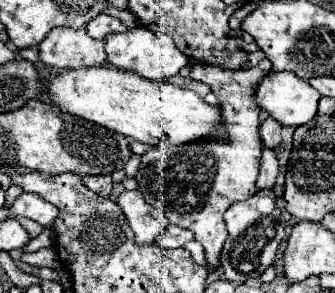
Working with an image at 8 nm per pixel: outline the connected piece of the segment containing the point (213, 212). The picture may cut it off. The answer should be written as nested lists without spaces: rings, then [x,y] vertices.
[[[262,59],[256,67],[240,69],[238,73],[226,73],[224,69],[218,69],[218,67],[206,65],[206,63],[190,61],[190,65],[192,65],[190,77],[196,81],[208,83],[212,93],[220,101],[220,115],[222,115],[220,129],[224,131],[224,137],[212,137],[212,139],[184,143],[178,147],[168,147],[168,151],[162,151],[160,145],[152,147],[140,159],[142,163],[140,163],[136,181],[138,181],[138,191],[144,195],[144,199],[150,205],[158,207],[168,217],[168,221],[172,225],[190,229],[194,233],[194,239],[198,243],[202,243],[202,247],[206,251],[206,259],[210,261],[210,265],[218,267],[220,265],[218,253],[220,253],[220,249],[228,237],[226,223],[224,223],[222,215],[228,209],[228,205],[232,205],[240,199],[248,199],[256,191],[256,177],[260,171],[260,157],[262,157],[262,141],[260,141],[260,123],[262,121],[260,121],[260,109],[258,109],[256,99],[254,99],[254,89],[272,71],[272,65],[268,59]]]

